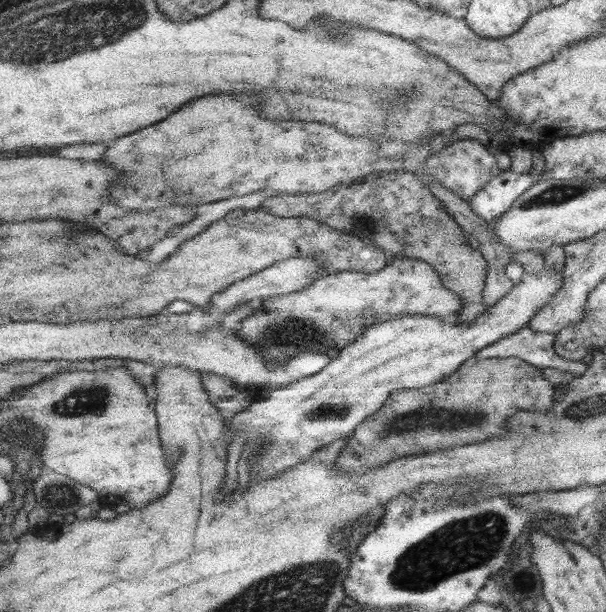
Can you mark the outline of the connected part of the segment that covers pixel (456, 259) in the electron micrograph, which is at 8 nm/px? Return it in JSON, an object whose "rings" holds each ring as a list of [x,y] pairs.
{"rings":[[[382,171],[379,178],[363,177],[319,194],[277,194],[262,202],[260,208],[280,217],[307,217],[359,237],[393,257],[405,256],[430,263],[445,285],[462,298],[463,308],[455,317],[457,323],[475,320],[486,311],[483,302],[488,260],[470,245],[454,215],[415,173]]]}

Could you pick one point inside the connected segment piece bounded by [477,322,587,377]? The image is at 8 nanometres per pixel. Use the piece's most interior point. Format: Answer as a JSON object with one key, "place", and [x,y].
{"place":[537,349]}

